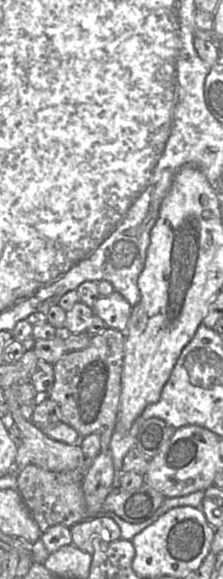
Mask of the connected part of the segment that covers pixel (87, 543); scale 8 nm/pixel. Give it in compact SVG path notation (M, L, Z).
M97 516L70 527L72 544L82 551L94 554L105 550L110 543L121 538L119 525L108 516Z

